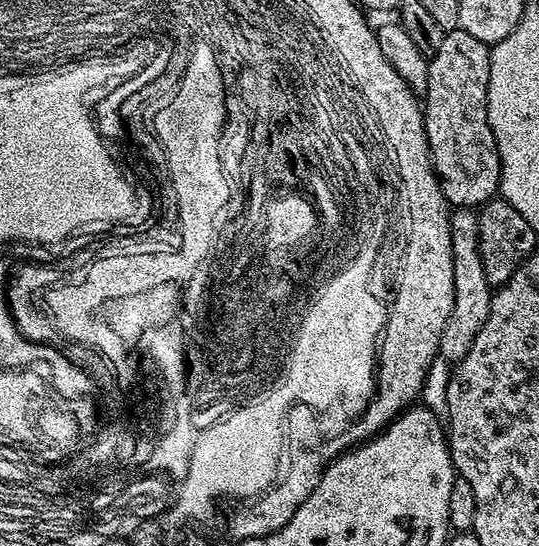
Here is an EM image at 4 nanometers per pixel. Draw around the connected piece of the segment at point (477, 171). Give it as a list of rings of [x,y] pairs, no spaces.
[[[462,28],[447,30],[442,39],[442,47],[438,47],[438,55],[431,57],[428,62],[428,89],[422,94],[422,112],[432,166],[436,178],[440,180],[444,197],[452,207],[475,210],[487,205],[500,191],[500,156],[488,118],[489,79],[489,46],[474,39]]]

